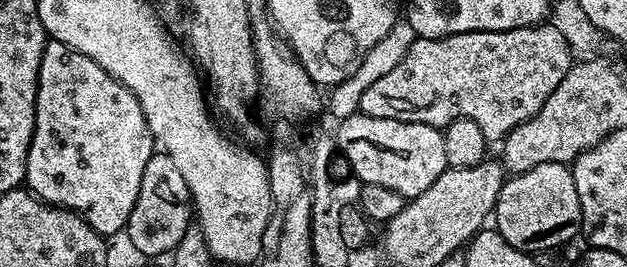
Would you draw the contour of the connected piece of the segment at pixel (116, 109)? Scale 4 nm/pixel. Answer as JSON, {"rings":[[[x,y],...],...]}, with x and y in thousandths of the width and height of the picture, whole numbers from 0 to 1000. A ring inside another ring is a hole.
{"rings":[[[72,154],[67,240],[61,255],[54,509],[48,524],[48,569],[41,584],[38,682],[43,708],[57,738],[75,757],[78,772],[100,772],[104,787],[116,787],[121,801],[131,805],[144,839],[144,854],[150,854],[150,869],[177,884],[177,876],[188,873],[190,861],[193,873],[203,850],[207,794],[214,794],[214,764],[220,749],[220,704],[226,704],[226,644],[233,644],[233,599],[239,599],[244,573],[242,498],[233,464],[233,434],[226,434],[226,390],[217,371],[214,345],[207,345],[207,330],[201,330],[188,300],[182,300],[182,285],[175,285],[175,270],[169,270],[169,255],[156,255],[156,240],[150,240],[150,225],[144,225],[144,210],[137,210],[97,157]]]}

